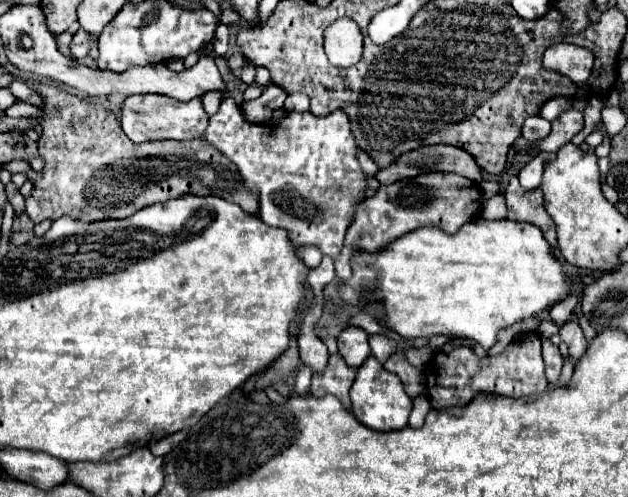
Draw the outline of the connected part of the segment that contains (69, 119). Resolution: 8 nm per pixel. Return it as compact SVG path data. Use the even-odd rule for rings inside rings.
M27 81L27 85L41 97L43 117L39 119L39 123L41 123L41 127L43 127L43 133L41 133L41 137L39 137L39 141L37 141L37 147L39 147L39 155L43 157L45 165L43 165L41 171L34 171L29 167L29 171L17 171L17 173L25 173L28 180L33 183L31 197L25 199L25 207L27 207L27 215L29 215L35 223L39 223L39 221L43 221L43 219L53 219L53 221L55 221L55 219L59 219L61 215L71 215L73 219L79 219L79 221L101 221L101 219L107 219L107 217L115 217L115 219L119 219L119 217L131 217L135 211L143 209L143 207L155 205L155 203L159 203L159 201L177 199L177 197L183 197L183 195L189 195L189 193L191 193L191 195L213 195L213 197L221 197L221 199L225 199L225 201L237 203L237 205L239 205L245 213L249 213L249 215L259 215L259 195L253 193L253 191L247 191L247 187L241 185L241 175L239 175L235 163L231 163L231 161L225 159L221 153L217 153L215 147L209 145L205 139L193 139L191 145L189 145L189 141L163 141L163 143L165 143L165 151L171 151L171 157L169 157L169 159L157 159L157 157L153 157L153 159L135 159L135 151L151 151L151 147L153 147L155 143L145 143L143 147L131 143L131 141L123 135L121 123L119 123L119 119L117 119L117 115L115 115L113 109L109 109L109 107L105 107L105 105L101 105L101 103L93 103L93 101L81 99L81 97L69 93L69 91L59 89L59 87L51 87L51 85L43 85L43 83L31 83L31 81ZM125 179L129 179L129 183L133 183L135 187L139 185L137 195L135 195L133 199L129 199L129 201L127 201L127 197L125 197L125 193L129 193L129 189L125 189Z

